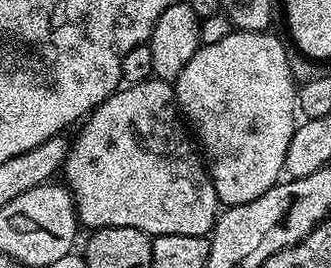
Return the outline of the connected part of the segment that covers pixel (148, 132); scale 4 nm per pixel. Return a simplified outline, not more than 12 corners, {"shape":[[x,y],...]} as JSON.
{"shape":[[171,82],[81,122],[64,184],[87,230],[204,237],[216,187]]}

